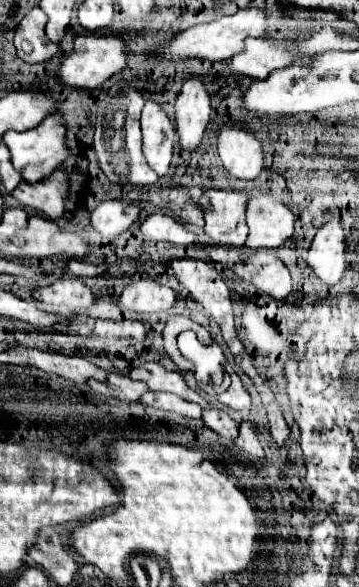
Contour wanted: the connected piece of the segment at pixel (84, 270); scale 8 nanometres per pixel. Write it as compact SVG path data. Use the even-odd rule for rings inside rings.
M70 260L65 263L65 265L68 267L70 270L71 274L68 274L69 276L79 279L82 282L84 282L84 278L86 277L95 277L95 276L102 276L102 275L97 275L93 273L93 269L96 268L94 264L90 264L84 261L79 261L79 260Z

